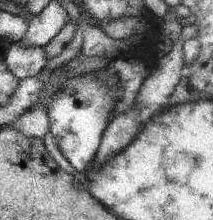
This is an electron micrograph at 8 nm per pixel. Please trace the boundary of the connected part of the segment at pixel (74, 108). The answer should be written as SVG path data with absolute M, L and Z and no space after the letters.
M107 66L95 72L96 75L90 75L86 79L71 78L70 83L56 93L47 109L49 131L56 139L62 155L76 171L83 173L86 173L93 163L104 131L112 121L110 117L114 115L113 112L123 95L120 76L114 68Z

